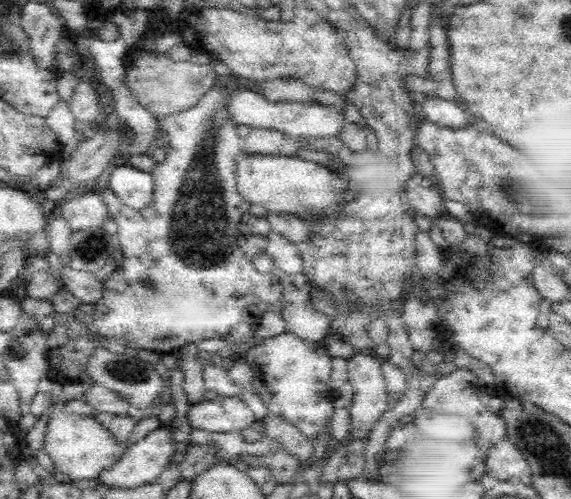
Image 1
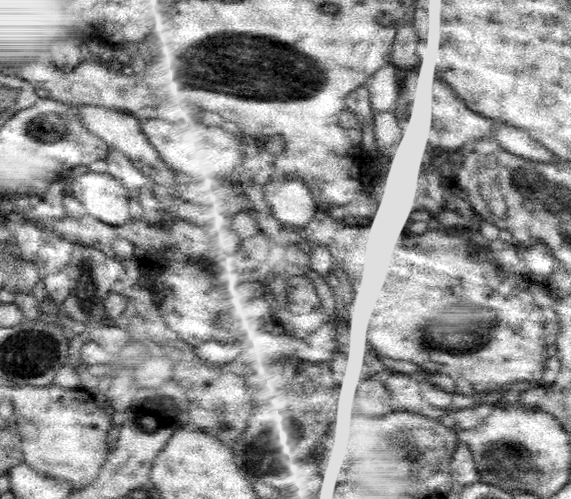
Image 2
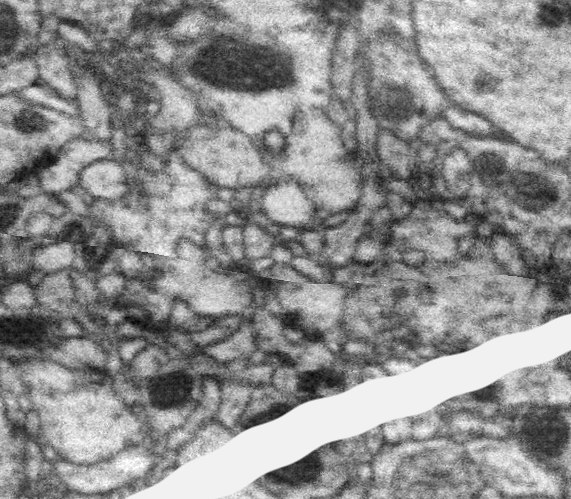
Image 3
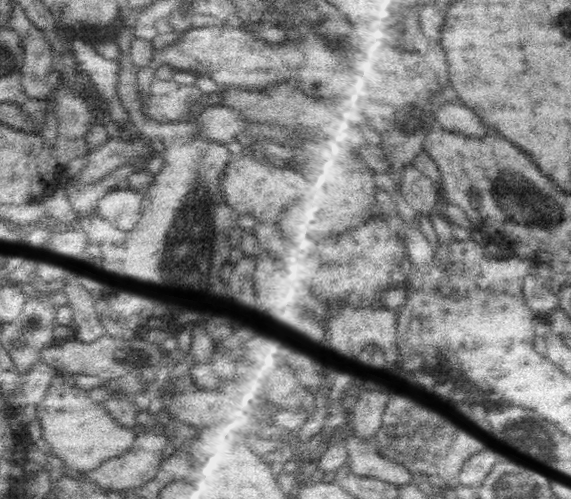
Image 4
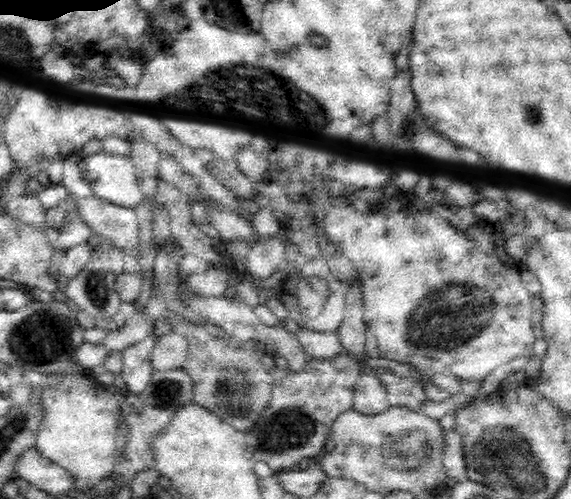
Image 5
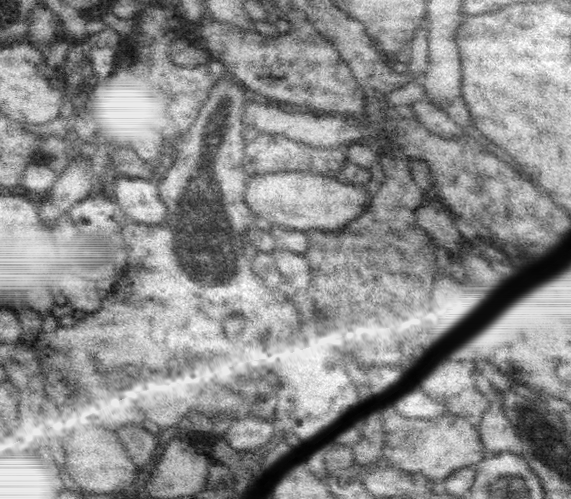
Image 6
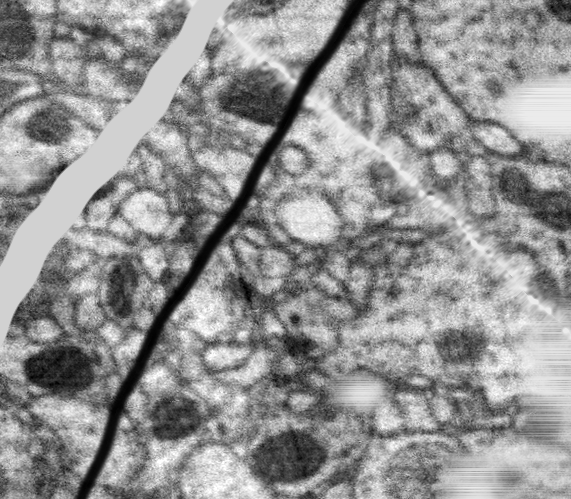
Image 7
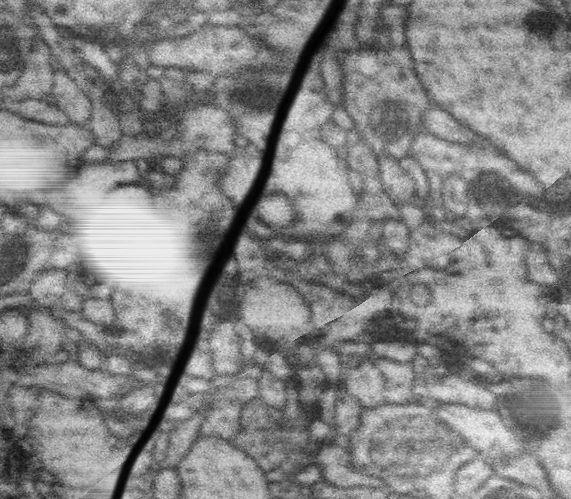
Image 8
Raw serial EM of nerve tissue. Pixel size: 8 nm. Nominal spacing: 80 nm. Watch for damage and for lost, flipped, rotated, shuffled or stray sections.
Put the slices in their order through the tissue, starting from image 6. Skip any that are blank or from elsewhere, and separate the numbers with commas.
6, 1, 4, 8, 3, 7, 2, 5

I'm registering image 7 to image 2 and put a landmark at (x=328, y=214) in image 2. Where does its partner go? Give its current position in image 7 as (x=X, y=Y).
(x=351, y=233)

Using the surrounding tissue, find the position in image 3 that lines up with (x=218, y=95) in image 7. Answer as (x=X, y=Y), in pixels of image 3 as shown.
(x=171, y=64)

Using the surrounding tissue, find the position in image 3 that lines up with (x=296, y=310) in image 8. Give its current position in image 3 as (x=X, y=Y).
(x=329, y=294)

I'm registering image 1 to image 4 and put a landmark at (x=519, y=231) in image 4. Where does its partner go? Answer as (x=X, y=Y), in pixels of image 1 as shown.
(x=522, y=223)

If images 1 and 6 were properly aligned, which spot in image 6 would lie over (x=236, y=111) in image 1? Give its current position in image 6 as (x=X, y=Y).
(x=238, y=122)

